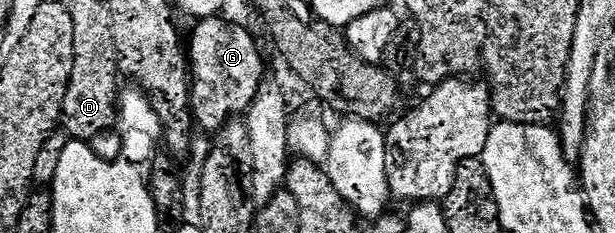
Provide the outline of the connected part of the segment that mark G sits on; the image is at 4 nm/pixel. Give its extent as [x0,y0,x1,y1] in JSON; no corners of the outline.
[189,16,264,134]

